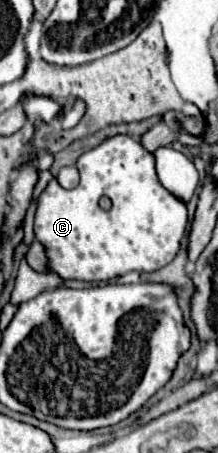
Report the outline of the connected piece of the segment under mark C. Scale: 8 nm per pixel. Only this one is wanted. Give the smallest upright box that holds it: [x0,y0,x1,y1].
[35,135,187,283]

